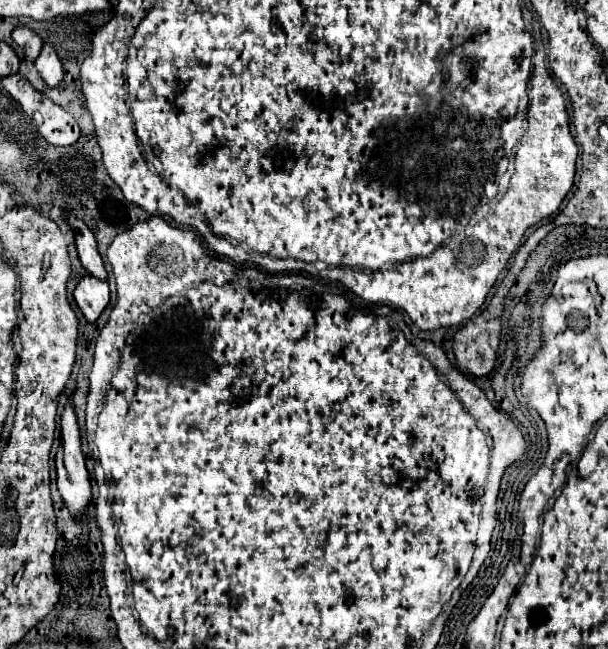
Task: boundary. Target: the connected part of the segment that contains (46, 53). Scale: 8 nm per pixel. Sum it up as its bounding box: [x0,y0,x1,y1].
[36,45,64,87]

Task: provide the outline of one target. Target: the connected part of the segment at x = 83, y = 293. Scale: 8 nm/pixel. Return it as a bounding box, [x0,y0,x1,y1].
[74,275,110,323]

